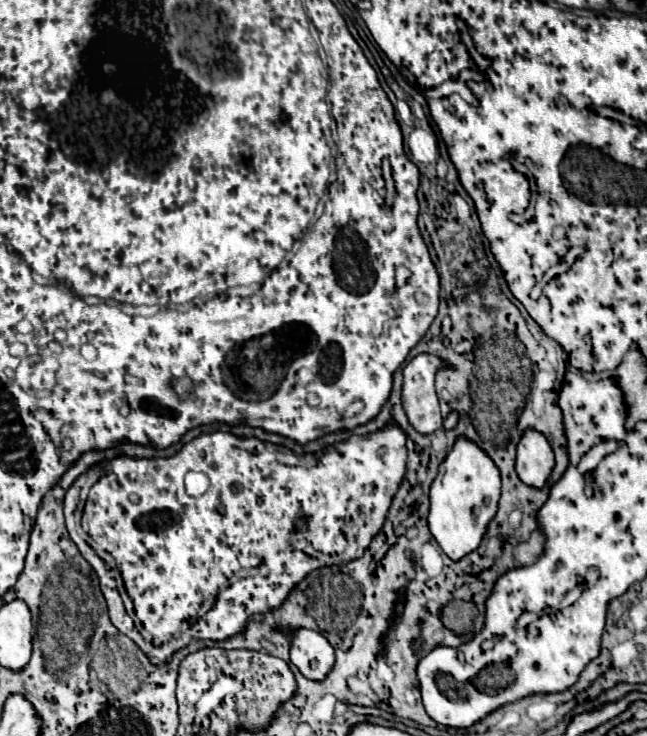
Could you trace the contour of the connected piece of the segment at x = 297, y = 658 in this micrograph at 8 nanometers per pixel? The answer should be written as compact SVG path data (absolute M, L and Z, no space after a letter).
M297 630L291 644L291 662L309 680L323 680L333 668L335 650L325 636L315 630Z

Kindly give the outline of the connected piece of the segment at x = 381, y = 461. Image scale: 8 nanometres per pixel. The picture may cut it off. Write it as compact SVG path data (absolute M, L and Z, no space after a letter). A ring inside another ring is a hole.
M387 422L379 432L349 436L315 454L293 454L255 436L241 438L221 430L205 432L171 458L131 458L119 454L81 474L65 492L67 530L99 576L113 626L129 636L153 664L165 664L177 650L189 646L189 640L219 642L243 634L253 614L265 614L283 606L289 590L305 574L321 566L343 566L361 558L371 540L381 532L391 500L405 478L405 444L407 434L397 422ZM189 470L201 470L211 480L209 490L199 498L185 494L183 478ZM93 542L113 558L115 568L109 568L103 558L93 554ZM115 572L123 578L135 618L125 610Z

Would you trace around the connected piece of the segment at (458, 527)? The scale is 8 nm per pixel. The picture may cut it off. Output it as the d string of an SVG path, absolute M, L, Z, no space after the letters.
M457 438L455 446L439 466L439 474L431 484L429 530L441 550L459 562L481 544L489 522L495 518L501 496L501 478L493 460L471 440Z

